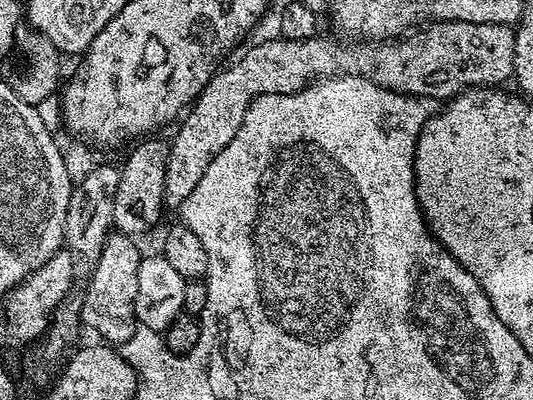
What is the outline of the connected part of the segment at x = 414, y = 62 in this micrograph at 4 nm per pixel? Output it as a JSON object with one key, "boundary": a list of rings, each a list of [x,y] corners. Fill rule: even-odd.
{"boundary":[[[432,22],[406,36],[395,40],[340,40],[316,36],[309,40],[289,40],[274,36],[268,42],[251,46],[228,70],[220,69],[205,84],[198,98],[191,103],[178,123],[175,139],[170,139],[165,168],[164,203],[168,207],[182,207],[184,200],[197,188],[205,168],[237,136],[245,112],[262,94],[292,94],[304,90],[309,80],[322,80],[336,74],[339,76],[362,76],[368,82],[386,90],[398,90],[400,94],[412,94],[415,98],[450,100],[468,88],[495,88],[513,75],[513,46],[515,31],[505,24],[473,24],[472,22]]]}

